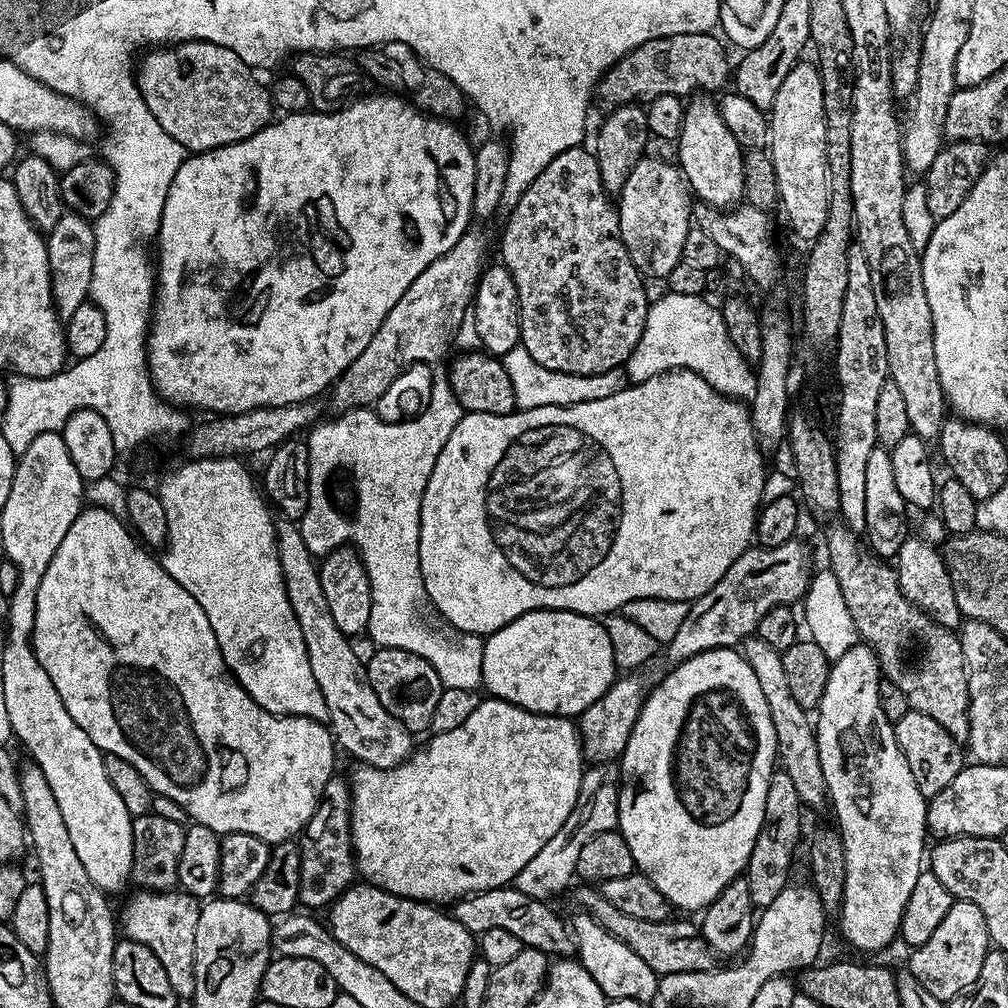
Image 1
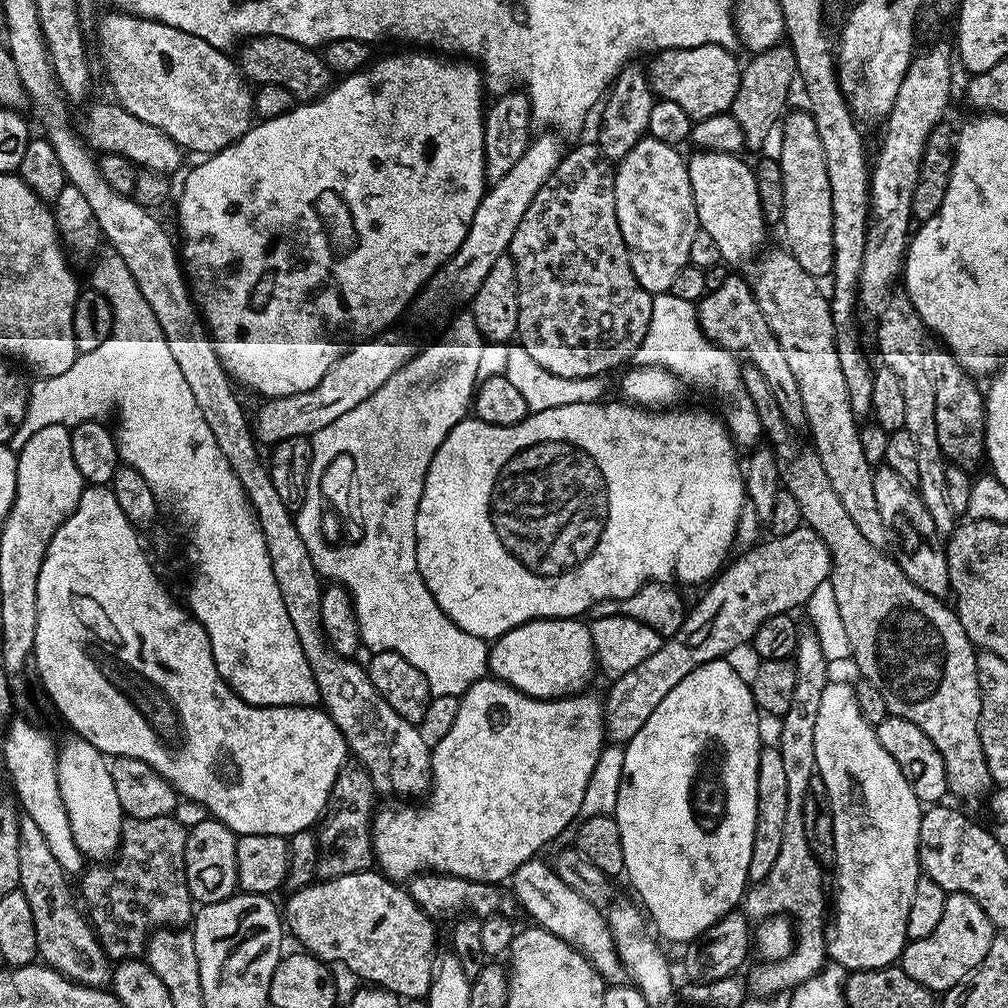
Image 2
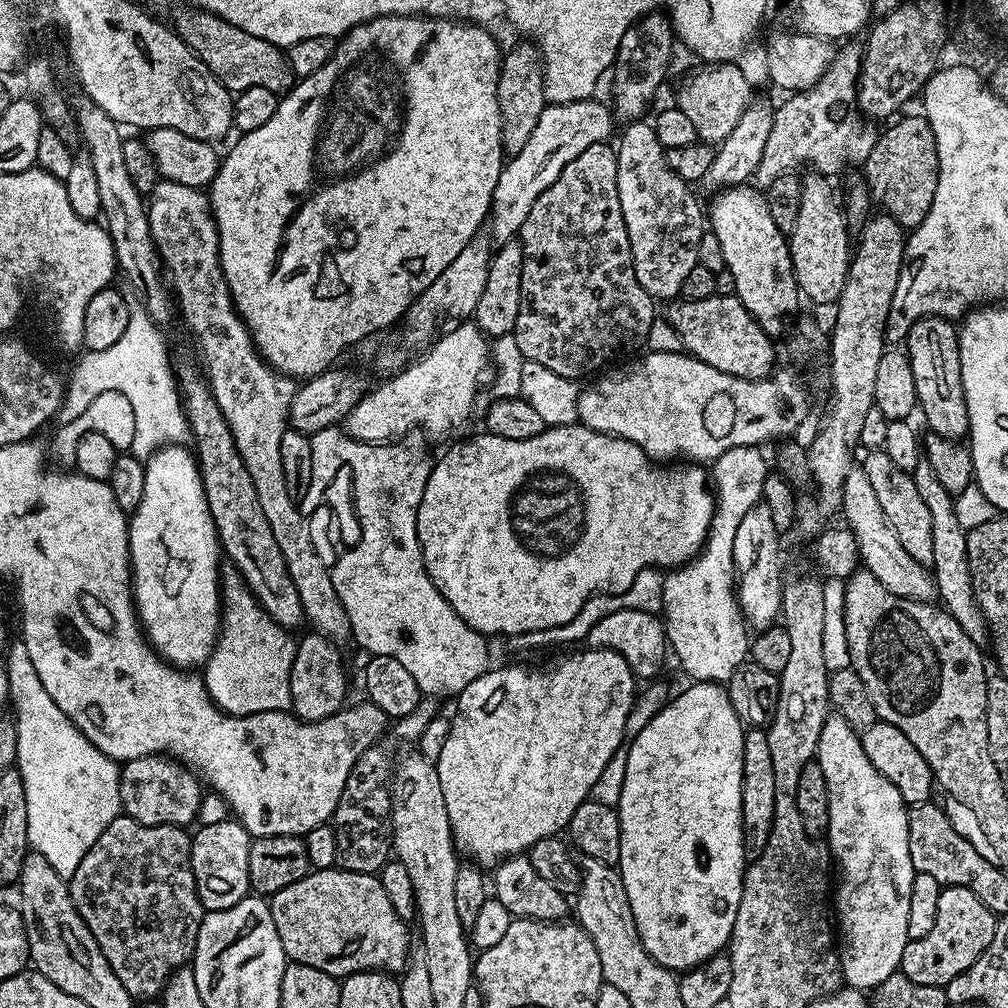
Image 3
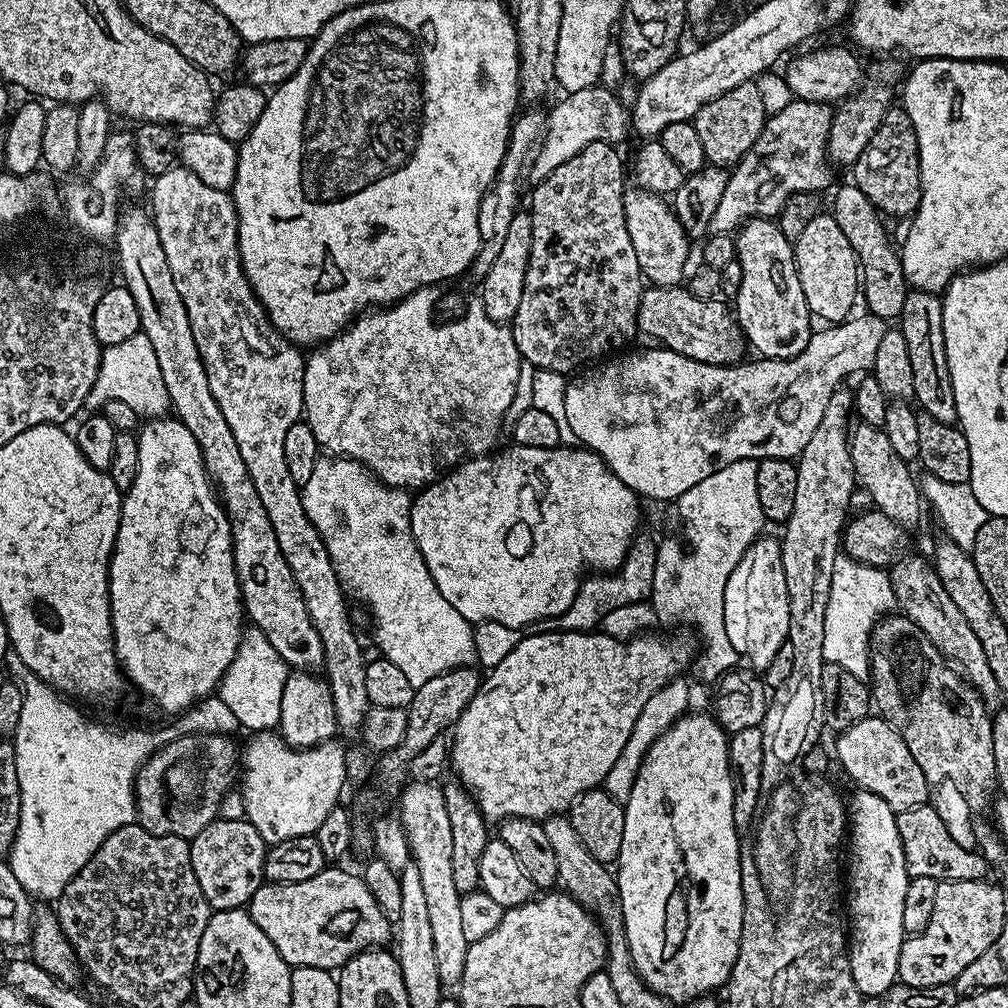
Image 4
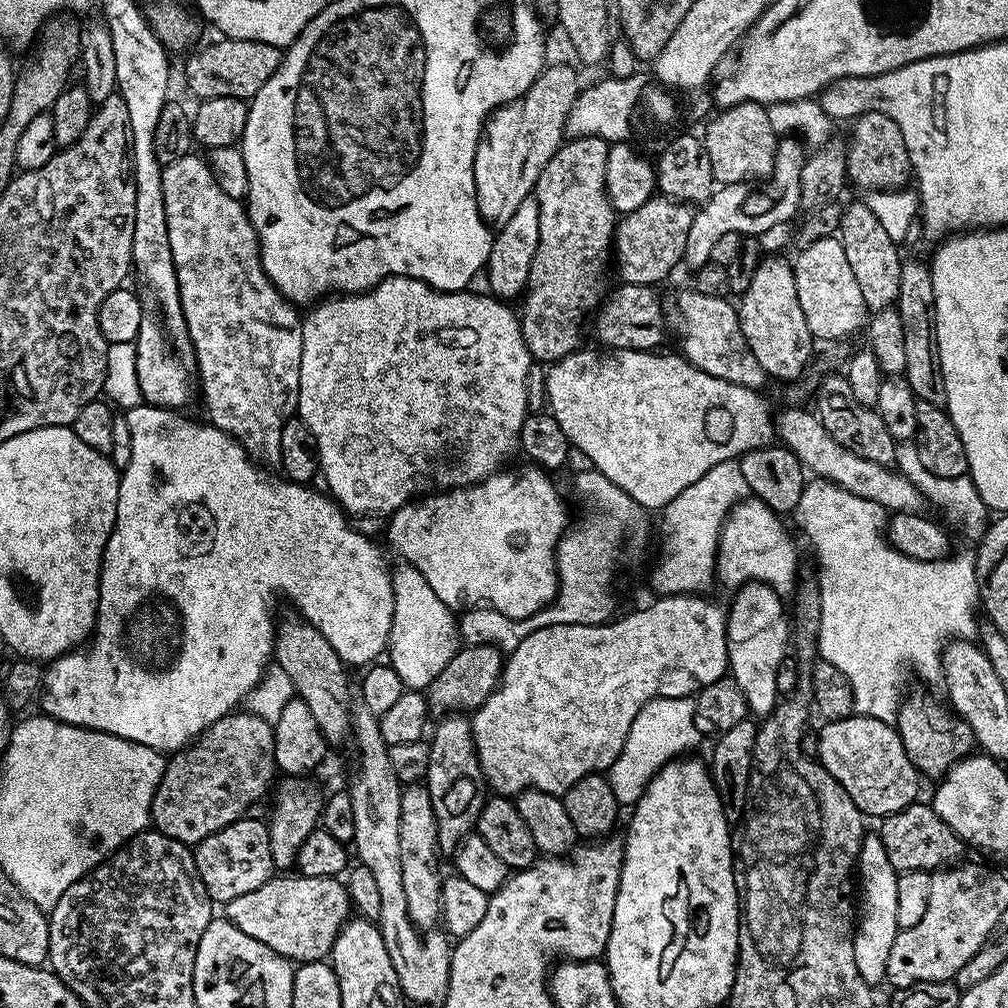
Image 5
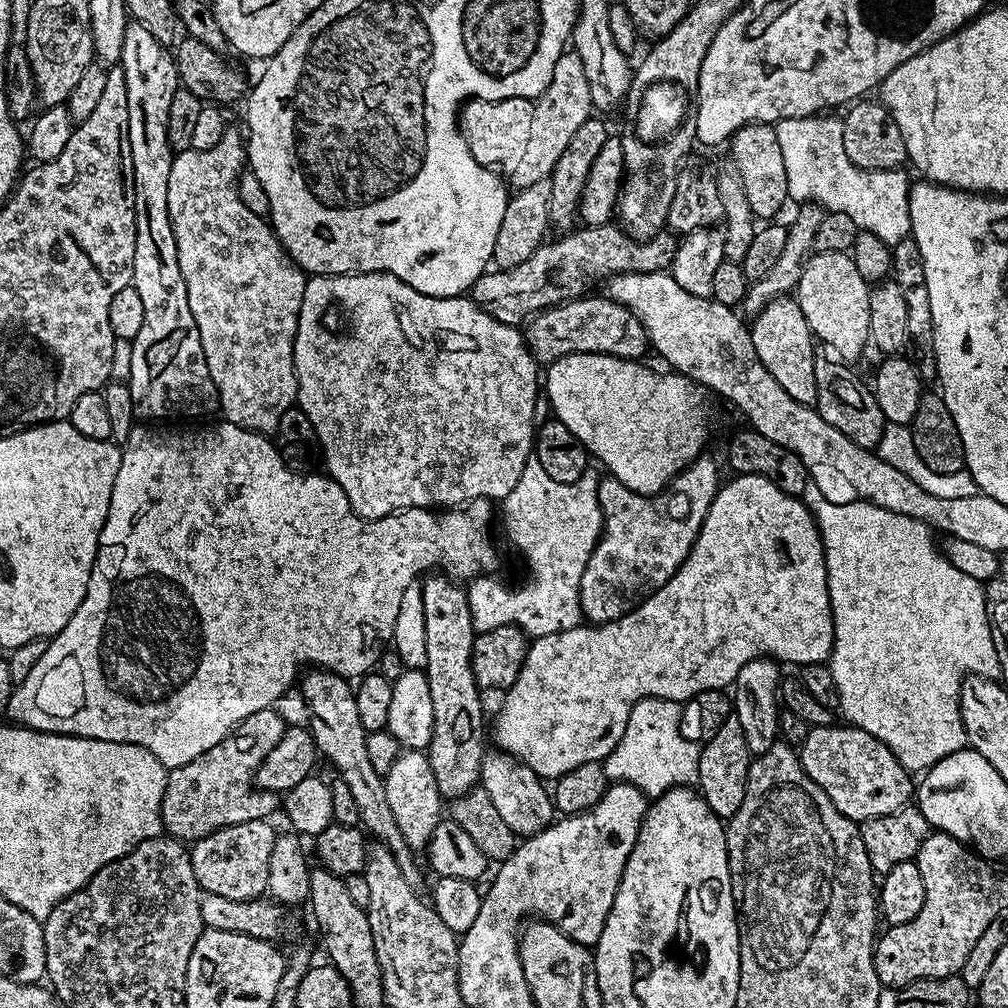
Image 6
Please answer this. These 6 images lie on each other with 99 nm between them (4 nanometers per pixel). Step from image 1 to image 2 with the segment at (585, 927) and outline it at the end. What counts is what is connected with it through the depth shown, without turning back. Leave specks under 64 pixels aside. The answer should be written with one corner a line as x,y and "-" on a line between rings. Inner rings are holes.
533,858
526,861
510,878
511,895
515,903
524,907
525,912
539,927
550,934
562,938
562,942
573,944
594,966
594,970
604,979
605,985
623,984
626,980
624,964
616,949
612,932
608,929
605,913
596,908
578,890
570,890
562,878
558,878
551,863
543,864
543,859

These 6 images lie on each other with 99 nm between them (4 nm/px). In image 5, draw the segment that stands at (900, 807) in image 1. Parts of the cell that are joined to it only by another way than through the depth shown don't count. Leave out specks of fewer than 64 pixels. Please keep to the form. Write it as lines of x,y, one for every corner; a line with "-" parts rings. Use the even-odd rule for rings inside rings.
877,833
865,835
863,845
860,848
860,856
857,860
856,876
858,888
863,891
858,896
858,923
857,933
854,935
854,962
857,963
858,972
863,980
870,986
877,986
887,979
886,963
890,958
890,949
894,946
894,938
897,937
898,910
898,884
899,873
886,858
885,847

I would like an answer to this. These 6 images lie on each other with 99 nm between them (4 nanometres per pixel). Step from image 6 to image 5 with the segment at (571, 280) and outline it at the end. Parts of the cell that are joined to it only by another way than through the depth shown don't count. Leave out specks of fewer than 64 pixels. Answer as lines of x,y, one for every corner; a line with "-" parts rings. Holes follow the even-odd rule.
663,194
653,195
636,211
625,213
618,221
616,234
613,239
614,260
618,262
620,280
626,284
646,285
648,287
659,285
677,265
683,263
686,243
690,234
690,225
695,213
693,209
681,201
669,200

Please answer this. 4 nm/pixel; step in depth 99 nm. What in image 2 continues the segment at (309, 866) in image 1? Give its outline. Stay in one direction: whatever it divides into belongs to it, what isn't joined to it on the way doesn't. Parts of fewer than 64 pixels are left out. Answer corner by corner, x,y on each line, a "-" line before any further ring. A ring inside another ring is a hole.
355,758
345,760
338,770
338,778
334,778
334,786
328,795
328,807
324,809
322,819
316,832
316,874
320,880
337,880
346,874
367,872
370,868
370,853
372,851
372,822
378,811
378,793
366,766
362,766

